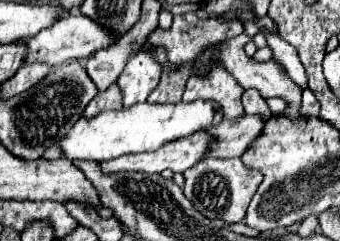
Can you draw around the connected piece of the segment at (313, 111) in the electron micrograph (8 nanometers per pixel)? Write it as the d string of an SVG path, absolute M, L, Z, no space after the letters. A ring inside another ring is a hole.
M306 88L306 90L302 92L302 114L304 114L306 118L316 118L316 116L320 116L320 102L318 102L318 98L314 96L314 92L312 92L310 88Z

